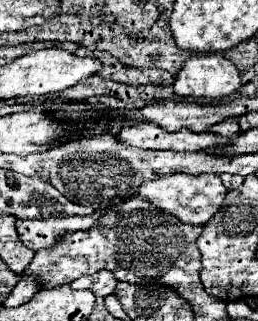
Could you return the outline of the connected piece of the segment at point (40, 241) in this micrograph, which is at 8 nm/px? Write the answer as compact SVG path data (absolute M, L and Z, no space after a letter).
M107 209L95 211L89 217L49 217L49 219L37 219L37 221L17 221L17 233L19 239L25 243L25 247L39 251L39 249L49 249L53 247L53 243L57 243L57 239L61 239L61 235L65 233L73 233L73 231L89 231L89 227L93 227L101 215L105 215Z

